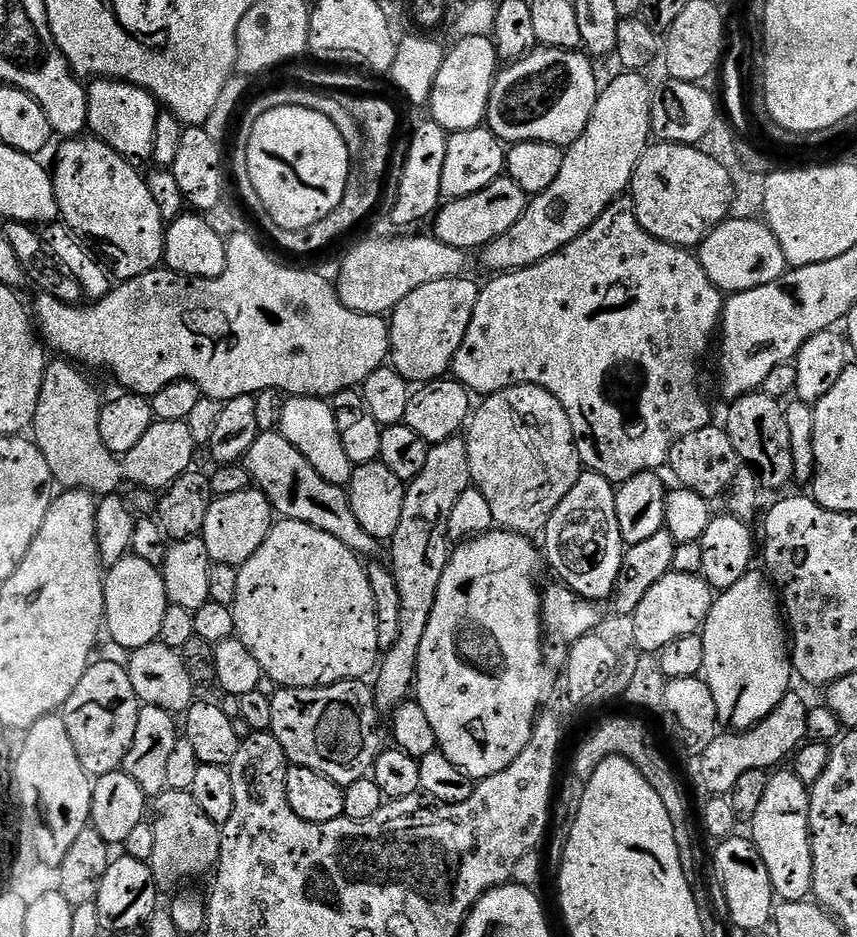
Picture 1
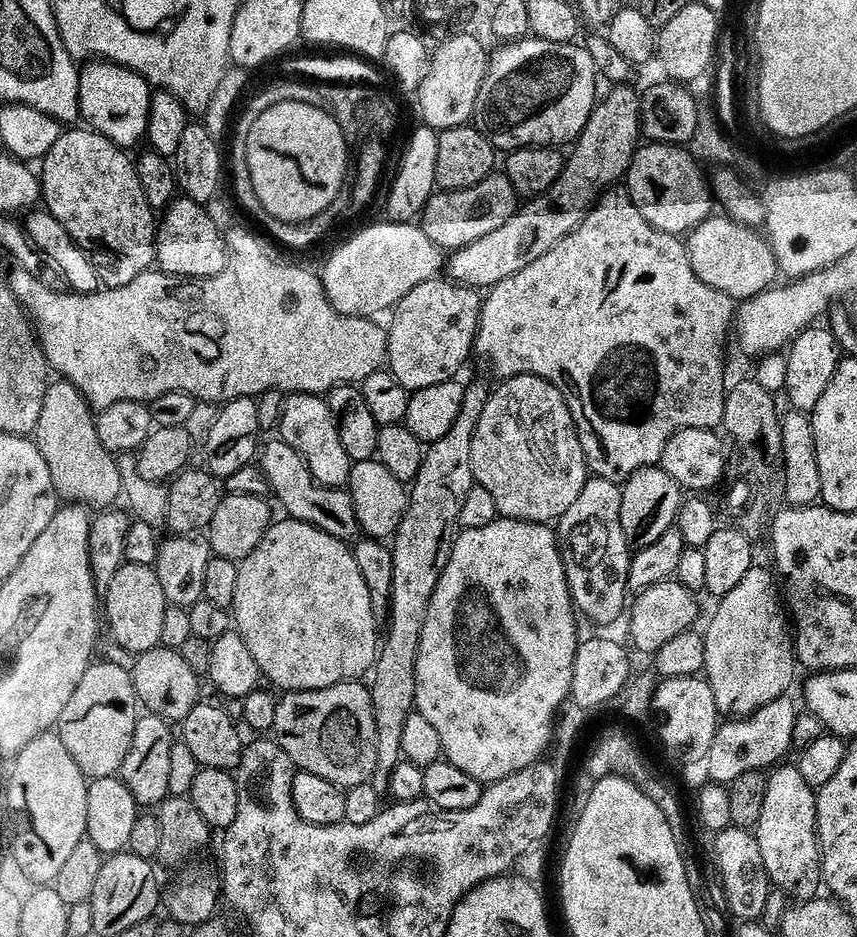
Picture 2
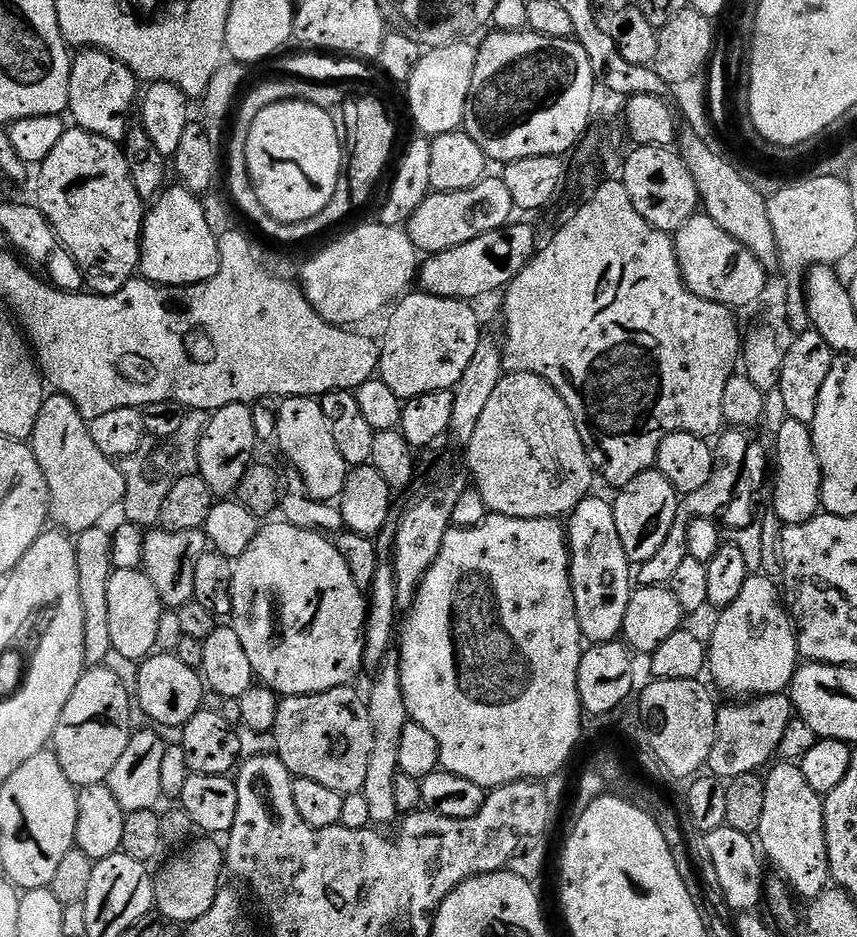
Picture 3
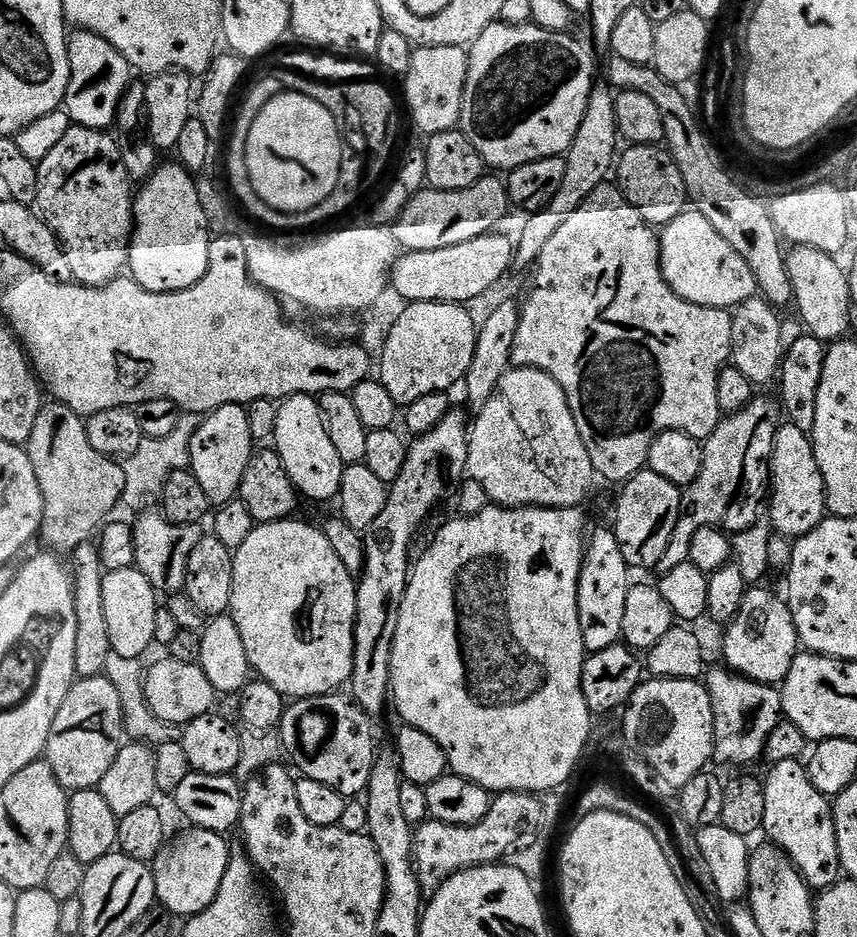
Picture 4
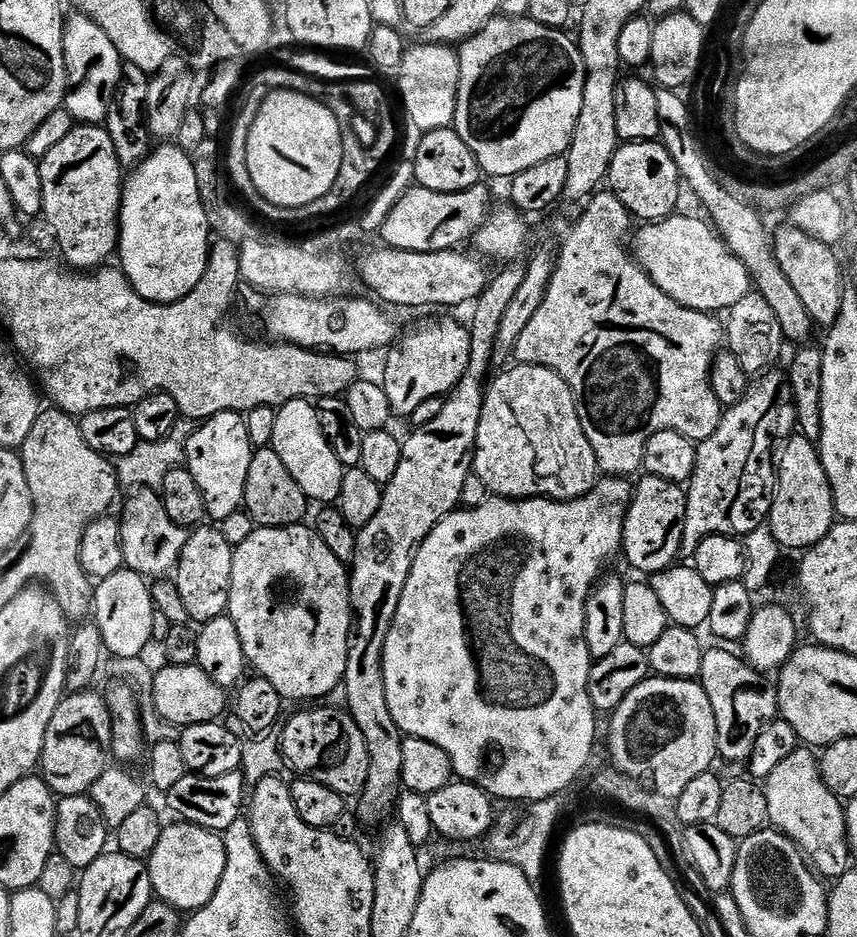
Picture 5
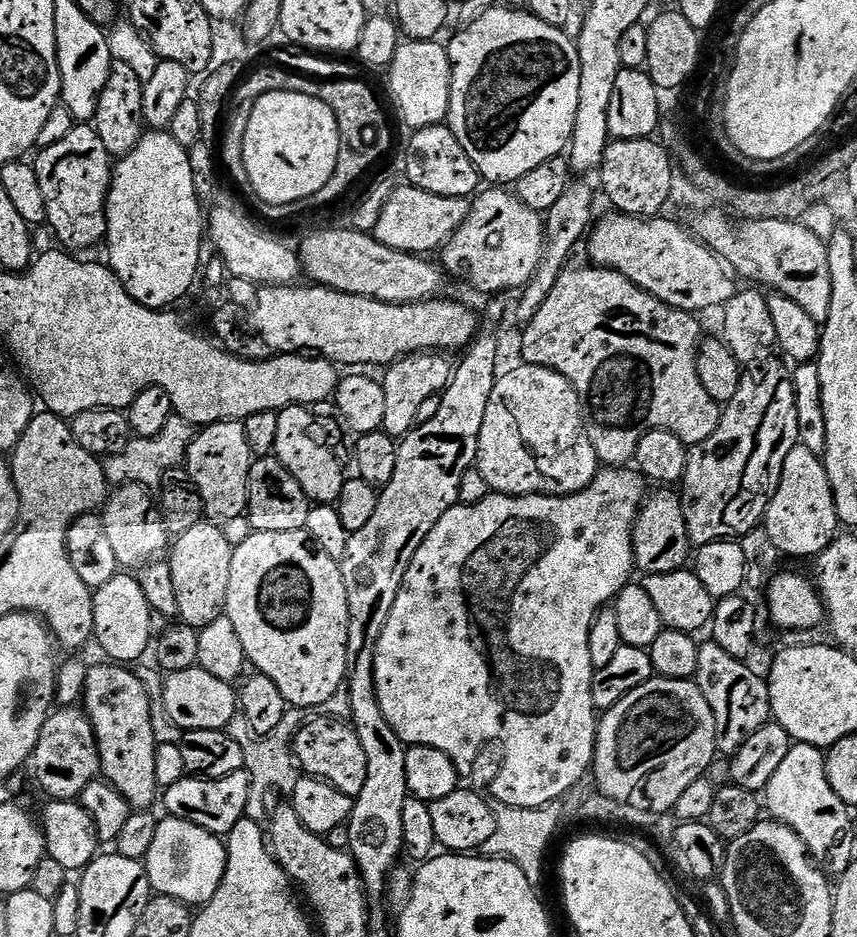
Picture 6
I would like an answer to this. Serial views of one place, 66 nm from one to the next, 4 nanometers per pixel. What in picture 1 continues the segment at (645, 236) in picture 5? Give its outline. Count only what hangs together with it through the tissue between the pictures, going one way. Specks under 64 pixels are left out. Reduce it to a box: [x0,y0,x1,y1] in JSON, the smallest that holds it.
[698,219,789,294]

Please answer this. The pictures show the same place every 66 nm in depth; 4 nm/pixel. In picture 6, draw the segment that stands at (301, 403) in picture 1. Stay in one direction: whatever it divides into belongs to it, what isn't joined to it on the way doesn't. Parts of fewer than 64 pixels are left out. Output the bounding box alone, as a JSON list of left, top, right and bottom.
[274,404,346,505]

